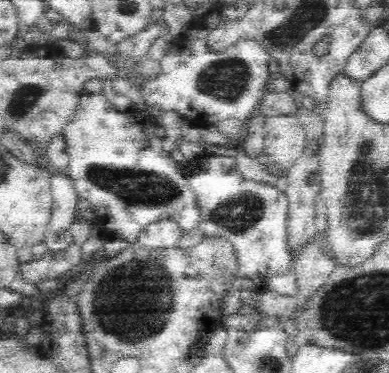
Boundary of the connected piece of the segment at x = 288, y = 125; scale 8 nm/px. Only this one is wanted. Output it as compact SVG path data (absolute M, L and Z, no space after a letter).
M295 115L265 117L265 150L287 172L306 150L306 132Z

